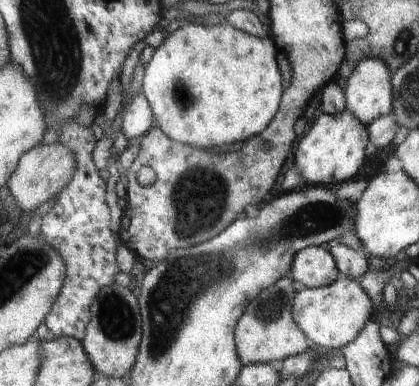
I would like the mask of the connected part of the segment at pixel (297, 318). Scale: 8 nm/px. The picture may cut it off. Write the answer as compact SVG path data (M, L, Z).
M336 277L325 287L306 288L297 292L291 303L291 317L309 343L320 351L341 349L357 337L359 330L370 319L373 303L358 281Z

